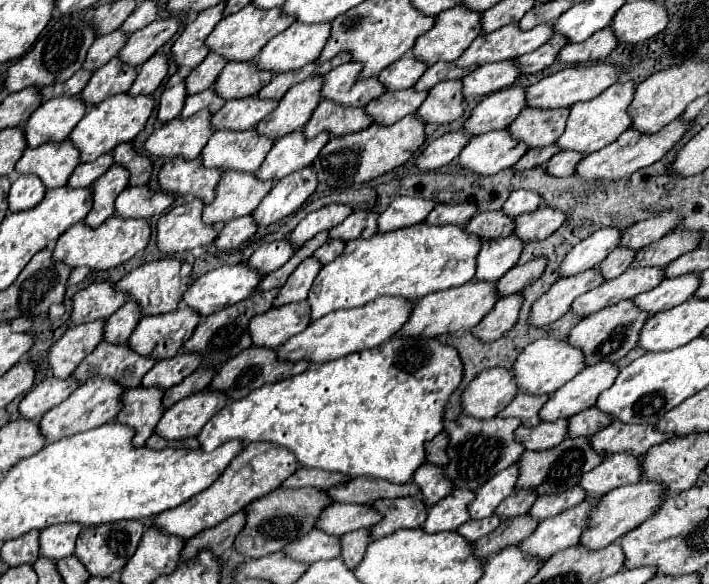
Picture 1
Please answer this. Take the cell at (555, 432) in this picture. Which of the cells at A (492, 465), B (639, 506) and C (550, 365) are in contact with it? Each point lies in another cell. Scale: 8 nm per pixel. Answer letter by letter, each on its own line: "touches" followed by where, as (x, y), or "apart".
A: touches (517, 440)
B: apart
C: apart

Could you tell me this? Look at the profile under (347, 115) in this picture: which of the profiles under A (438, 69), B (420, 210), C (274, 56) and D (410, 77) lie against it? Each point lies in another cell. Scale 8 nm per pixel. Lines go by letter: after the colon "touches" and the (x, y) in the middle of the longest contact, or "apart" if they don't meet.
A: apart
B: apart
C: apart
D: apart

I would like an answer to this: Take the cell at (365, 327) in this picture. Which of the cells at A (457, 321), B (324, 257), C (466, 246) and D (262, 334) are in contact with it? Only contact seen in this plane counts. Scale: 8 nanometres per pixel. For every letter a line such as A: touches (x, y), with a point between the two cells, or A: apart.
A: touches (406, 319)
B: apart
C: touches (362, 306)
D: touches (293, 335)

